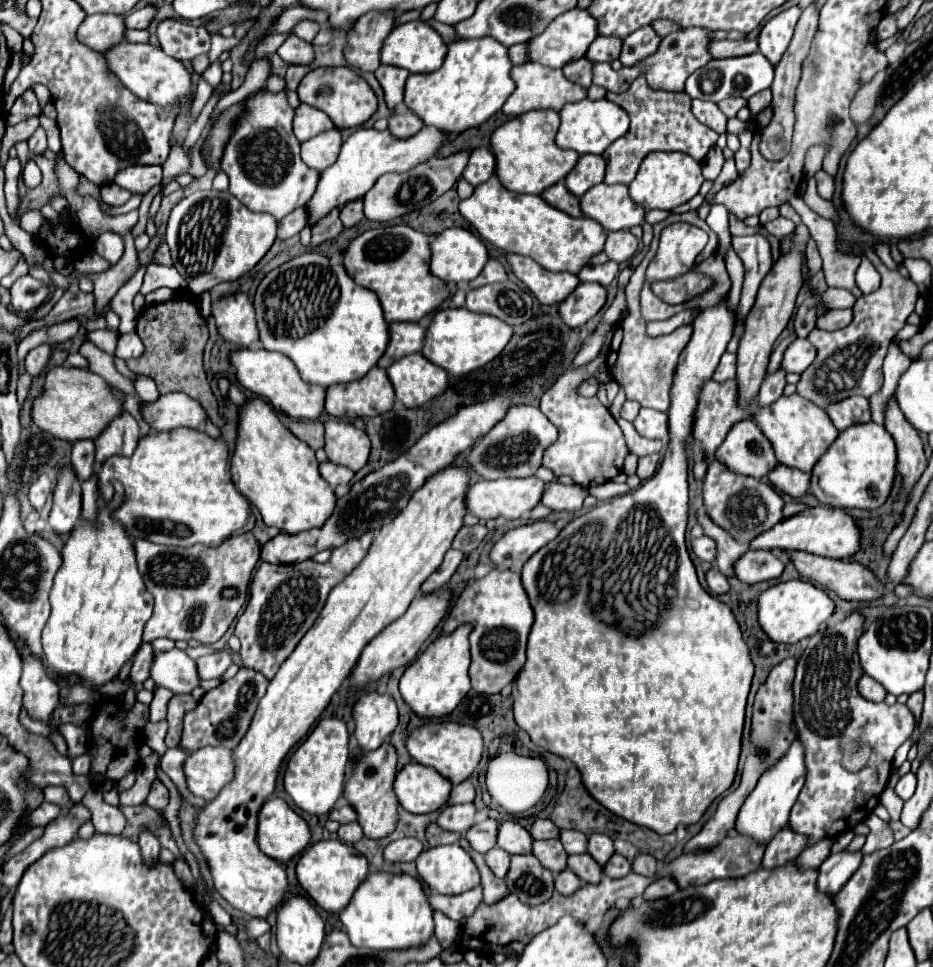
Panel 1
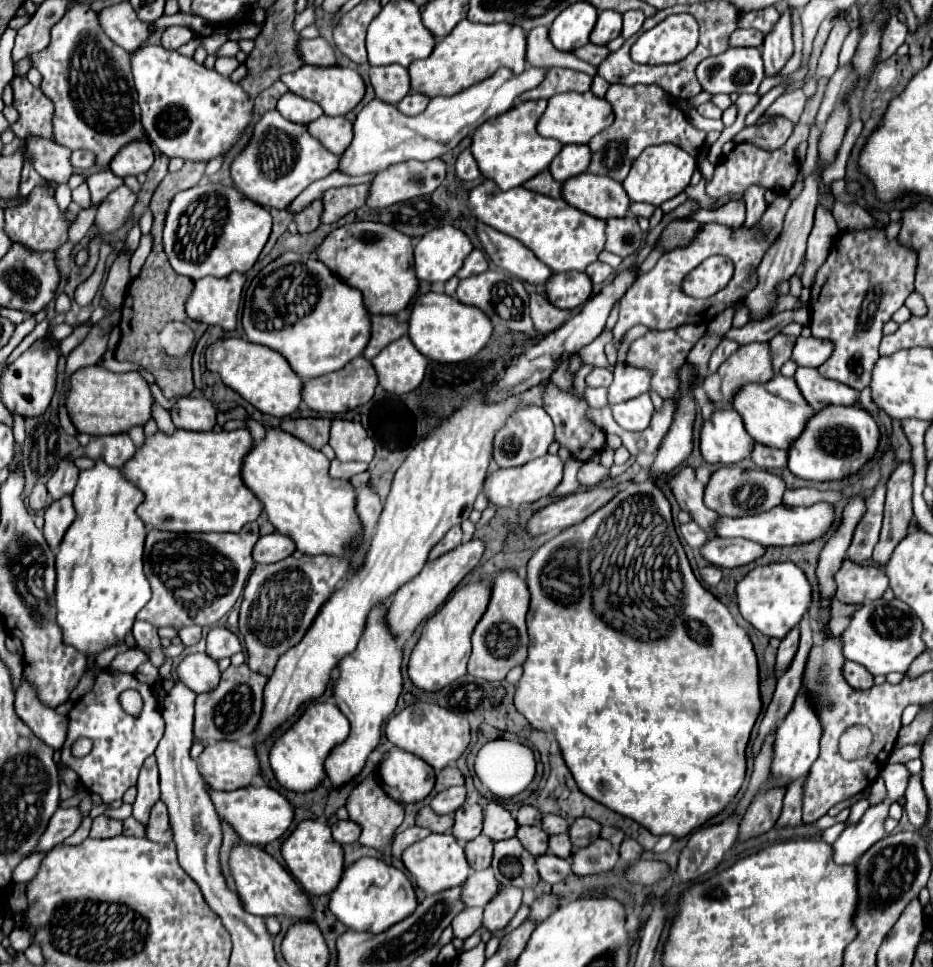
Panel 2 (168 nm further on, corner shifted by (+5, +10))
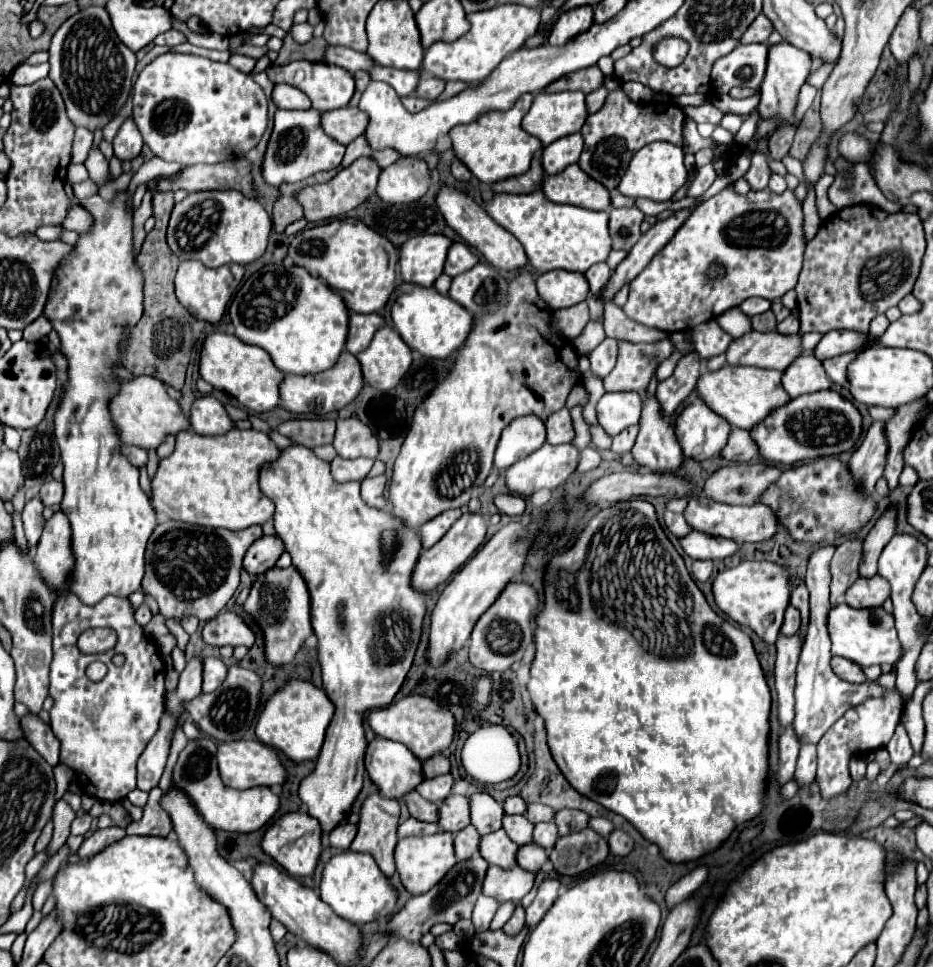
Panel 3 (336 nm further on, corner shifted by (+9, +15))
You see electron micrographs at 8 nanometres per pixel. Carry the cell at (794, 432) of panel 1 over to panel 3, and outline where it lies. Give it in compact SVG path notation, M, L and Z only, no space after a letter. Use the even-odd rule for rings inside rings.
M726 363L718 371L704 371L696 383L696 393L714 413L724 417L732 427L752 429L770 411L790 401L788 393L780 383L780 377L782 371L768 371L760 367L740 367Z

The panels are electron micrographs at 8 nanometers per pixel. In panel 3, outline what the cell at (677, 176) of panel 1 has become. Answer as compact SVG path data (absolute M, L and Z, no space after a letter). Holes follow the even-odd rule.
M650 143L632 157L630 167L618 185L618 191L632 199L646 197L652 201L670 201L670 197L686 183L686 179L688 171L684 167L684 151L670 143Z

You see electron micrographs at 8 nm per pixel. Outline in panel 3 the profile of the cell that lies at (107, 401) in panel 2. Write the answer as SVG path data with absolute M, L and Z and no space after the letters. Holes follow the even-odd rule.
M134 377L134 381L120 381L120 393L110 405L112 419L120 429L124 445L136 445L142 449L156 449L168 435L176 437L180 431L190 429L190 419L184 415L178 401L170 399L166 387L154 377Z

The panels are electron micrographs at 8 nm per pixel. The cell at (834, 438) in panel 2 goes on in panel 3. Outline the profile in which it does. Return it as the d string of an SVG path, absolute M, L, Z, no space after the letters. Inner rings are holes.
M824 389L820 393L800 395L790 399L788 405L774 409L760 425L752 427L750 437L756 443L762 459L792 465L798 461L810 461L816 457L850 451L860 439L860 431L862 417L858 409L836 391Z

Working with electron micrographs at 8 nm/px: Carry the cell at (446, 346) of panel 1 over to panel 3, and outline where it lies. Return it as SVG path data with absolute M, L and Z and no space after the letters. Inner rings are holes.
M414 287L410 293L398 295L390 309L390 315L404 343L430 359L446 359L450 353L454 353L466 341L474 321L462 305L446 295L436 293L432 287Z

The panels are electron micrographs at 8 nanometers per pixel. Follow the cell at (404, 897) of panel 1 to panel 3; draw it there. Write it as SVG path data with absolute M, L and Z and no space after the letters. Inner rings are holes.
M342 851L336 853L322 871L320 881L320 899L332 907L332 911L356 925L364 925L370 921L384 921L396 907L396 891L390 881L382 875L376 861L368 853Z

